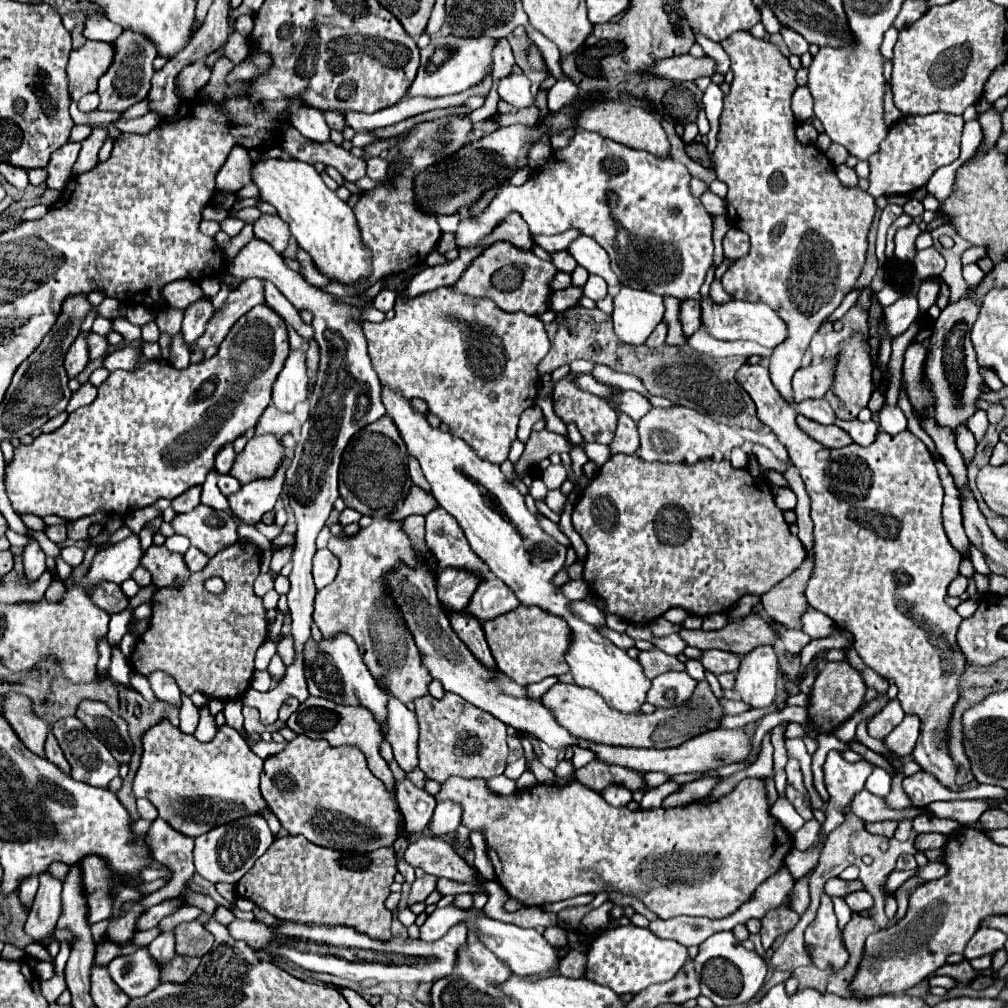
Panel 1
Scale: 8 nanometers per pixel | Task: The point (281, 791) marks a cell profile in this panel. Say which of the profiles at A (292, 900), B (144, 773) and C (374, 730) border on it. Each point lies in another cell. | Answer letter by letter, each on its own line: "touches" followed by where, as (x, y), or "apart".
A: touches (338, 849)
B: touches (259, 786)
C: touches (363, 756)

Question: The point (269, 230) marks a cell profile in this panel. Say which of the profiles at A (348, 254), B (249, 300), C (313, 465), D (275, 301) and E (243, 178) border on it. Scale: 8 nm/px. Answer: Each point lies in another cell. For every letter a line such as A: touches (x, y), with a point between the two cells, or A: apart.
A: touches (285, 224)
B: apart
C: touches (268, 243)
D: apart
E: apart

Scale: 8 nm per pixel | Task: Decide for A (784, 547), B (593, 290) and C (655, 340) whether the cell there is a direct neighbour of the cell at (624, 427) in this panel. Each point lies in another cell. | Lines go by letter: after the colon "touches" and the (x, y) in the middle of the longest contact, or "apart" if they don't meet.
A: touches (625, 453)
B: apart
C: apart

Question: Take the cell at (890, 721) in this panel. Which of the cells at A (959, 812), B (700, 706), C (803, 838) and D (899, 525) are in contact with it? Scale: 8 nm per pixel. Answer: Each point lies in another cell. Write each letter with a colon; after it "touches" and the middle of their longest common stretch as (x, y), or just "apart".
A: apart
B: apart
C: apart
D: touches (900, 706)

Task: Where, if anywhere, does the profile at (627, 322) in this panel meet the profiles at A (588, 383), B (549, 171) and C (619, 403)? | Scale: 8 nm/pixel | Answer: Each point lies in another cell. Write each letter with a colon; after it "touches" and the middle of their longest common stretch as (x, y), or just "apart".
A: apart
B: touches (642, 289)
C: apart

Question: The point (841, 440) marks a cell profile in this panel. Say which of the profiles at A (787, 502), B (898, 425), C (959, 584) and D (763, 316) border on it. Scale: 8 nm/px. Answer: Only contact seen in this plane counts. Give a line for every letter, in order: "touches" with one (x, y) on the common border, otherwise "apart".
A: apart
B: apart
C: apart
D: apart

